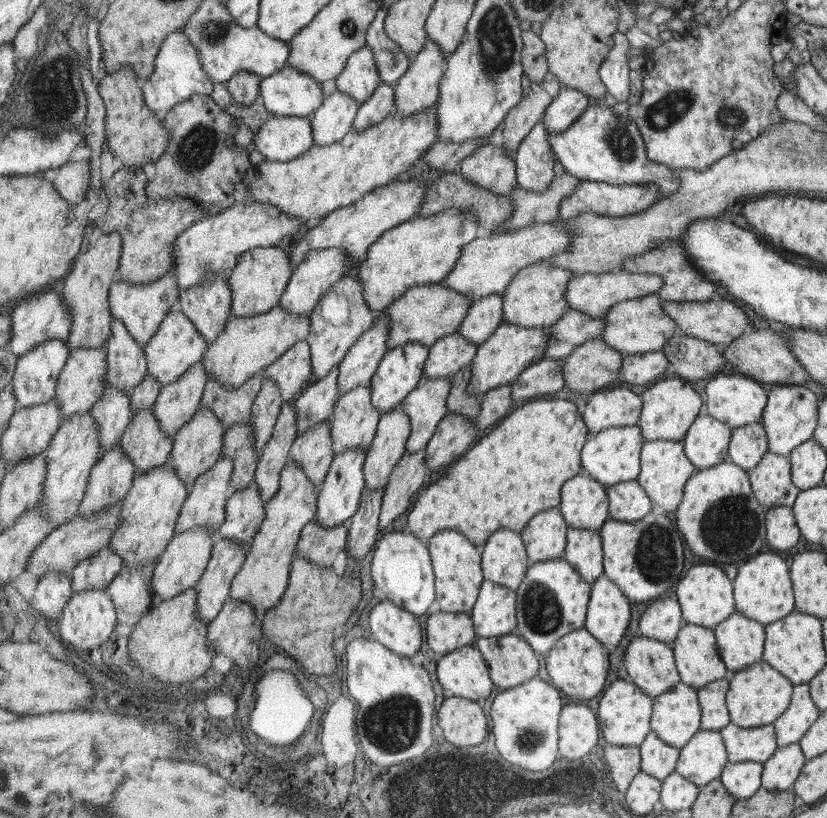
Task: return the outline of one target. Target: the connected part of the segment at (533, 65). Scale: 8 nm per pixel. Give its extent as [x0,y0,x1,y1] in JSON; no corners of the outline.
[522,30,549,84]

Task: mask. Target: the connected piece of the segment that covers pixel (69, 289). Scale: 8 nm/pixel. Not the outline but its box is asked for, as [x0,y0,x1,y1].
[61,232,122,352]

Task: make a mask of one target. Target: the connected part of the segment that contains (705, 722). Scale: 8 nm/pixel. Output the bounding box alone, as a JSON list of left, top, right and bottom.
[699,680,732,731]

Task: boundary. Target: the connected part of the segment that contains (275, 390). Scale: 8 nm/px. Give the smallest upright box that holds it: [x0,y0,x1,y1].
[252,379,284,455]

